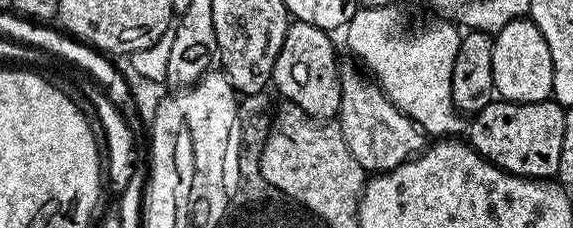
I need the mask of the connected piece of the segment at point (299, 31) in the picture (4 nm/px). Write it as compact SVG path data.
M295 20L288 23L285 42L281 42L281 54L277 54L274 70L283 92L309 112L318 113L324 122L331 122L338 117L341 106L341 60L335 57L335 44L327 36L330 35L324 29L309 22Z

